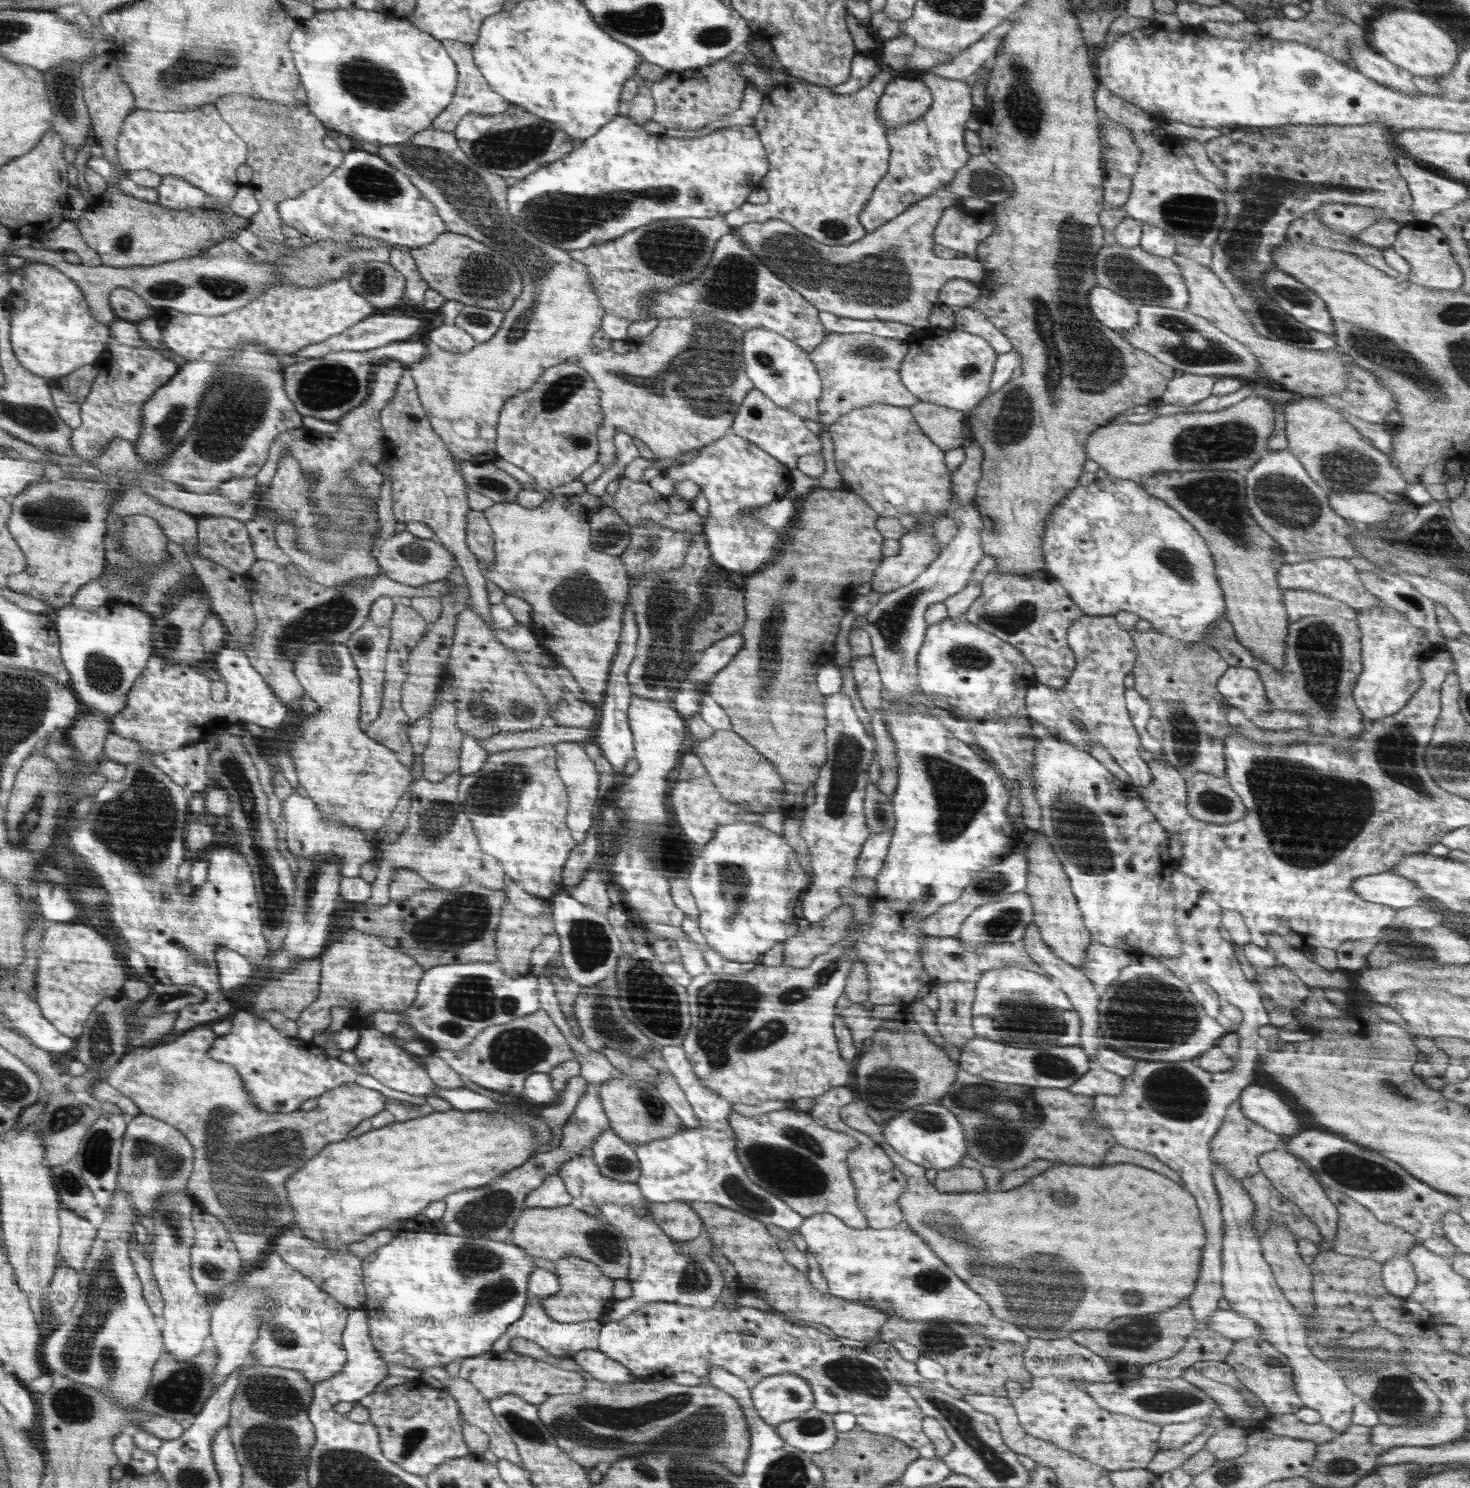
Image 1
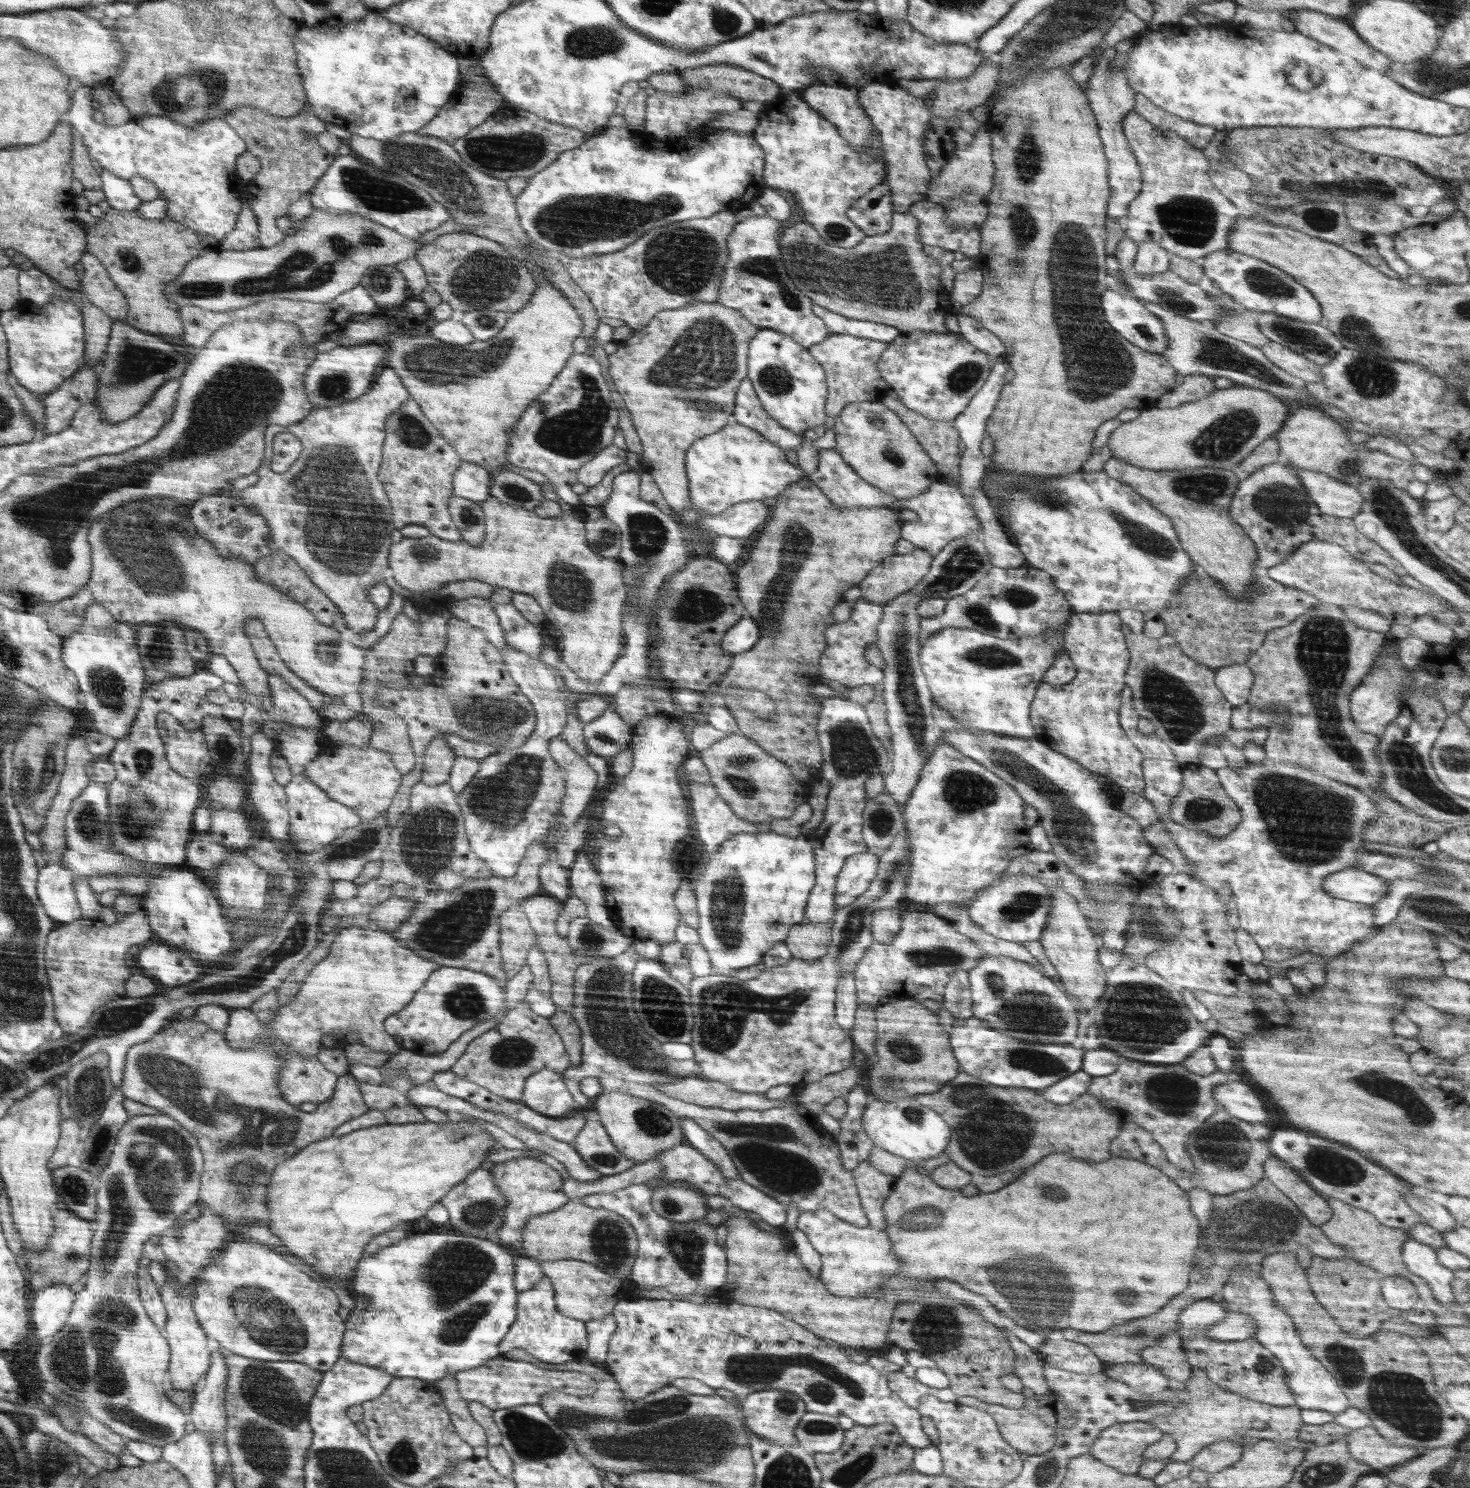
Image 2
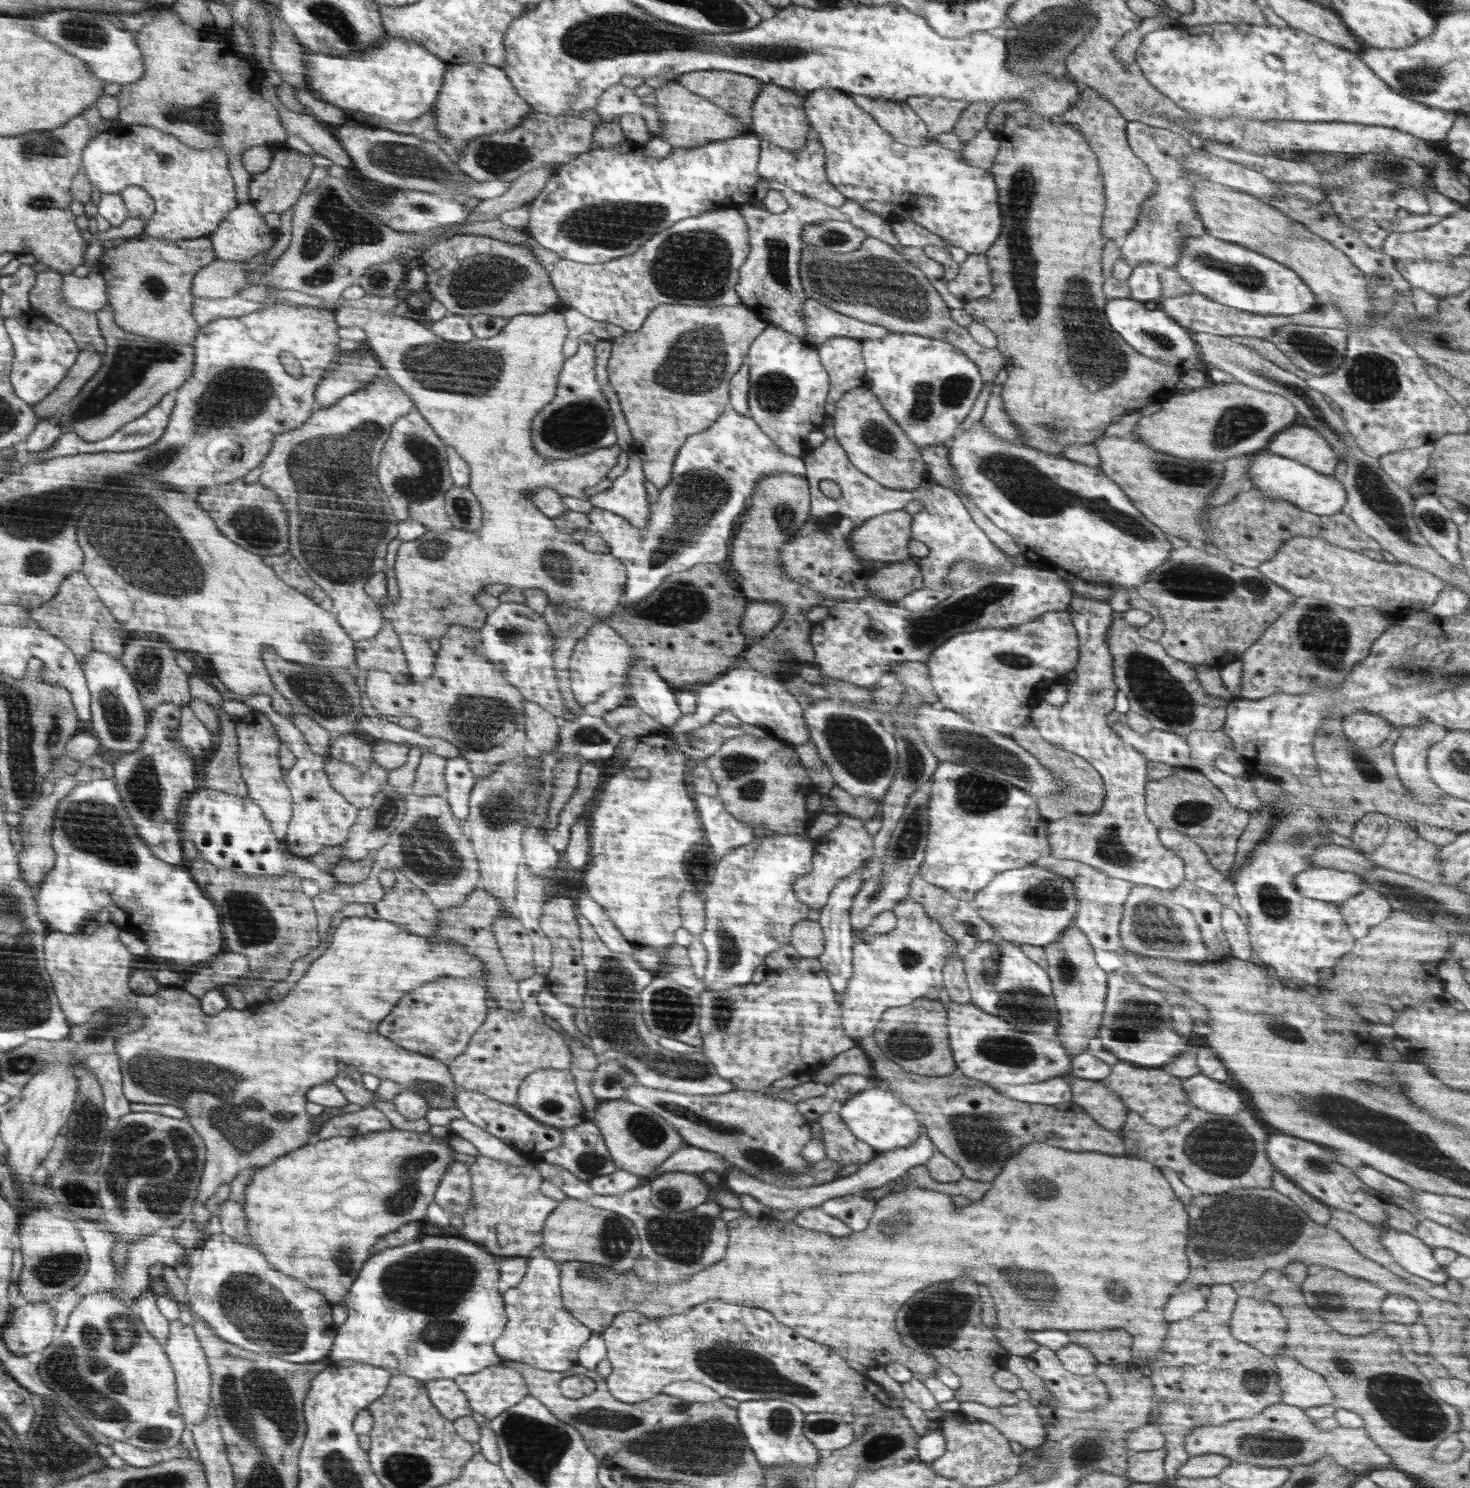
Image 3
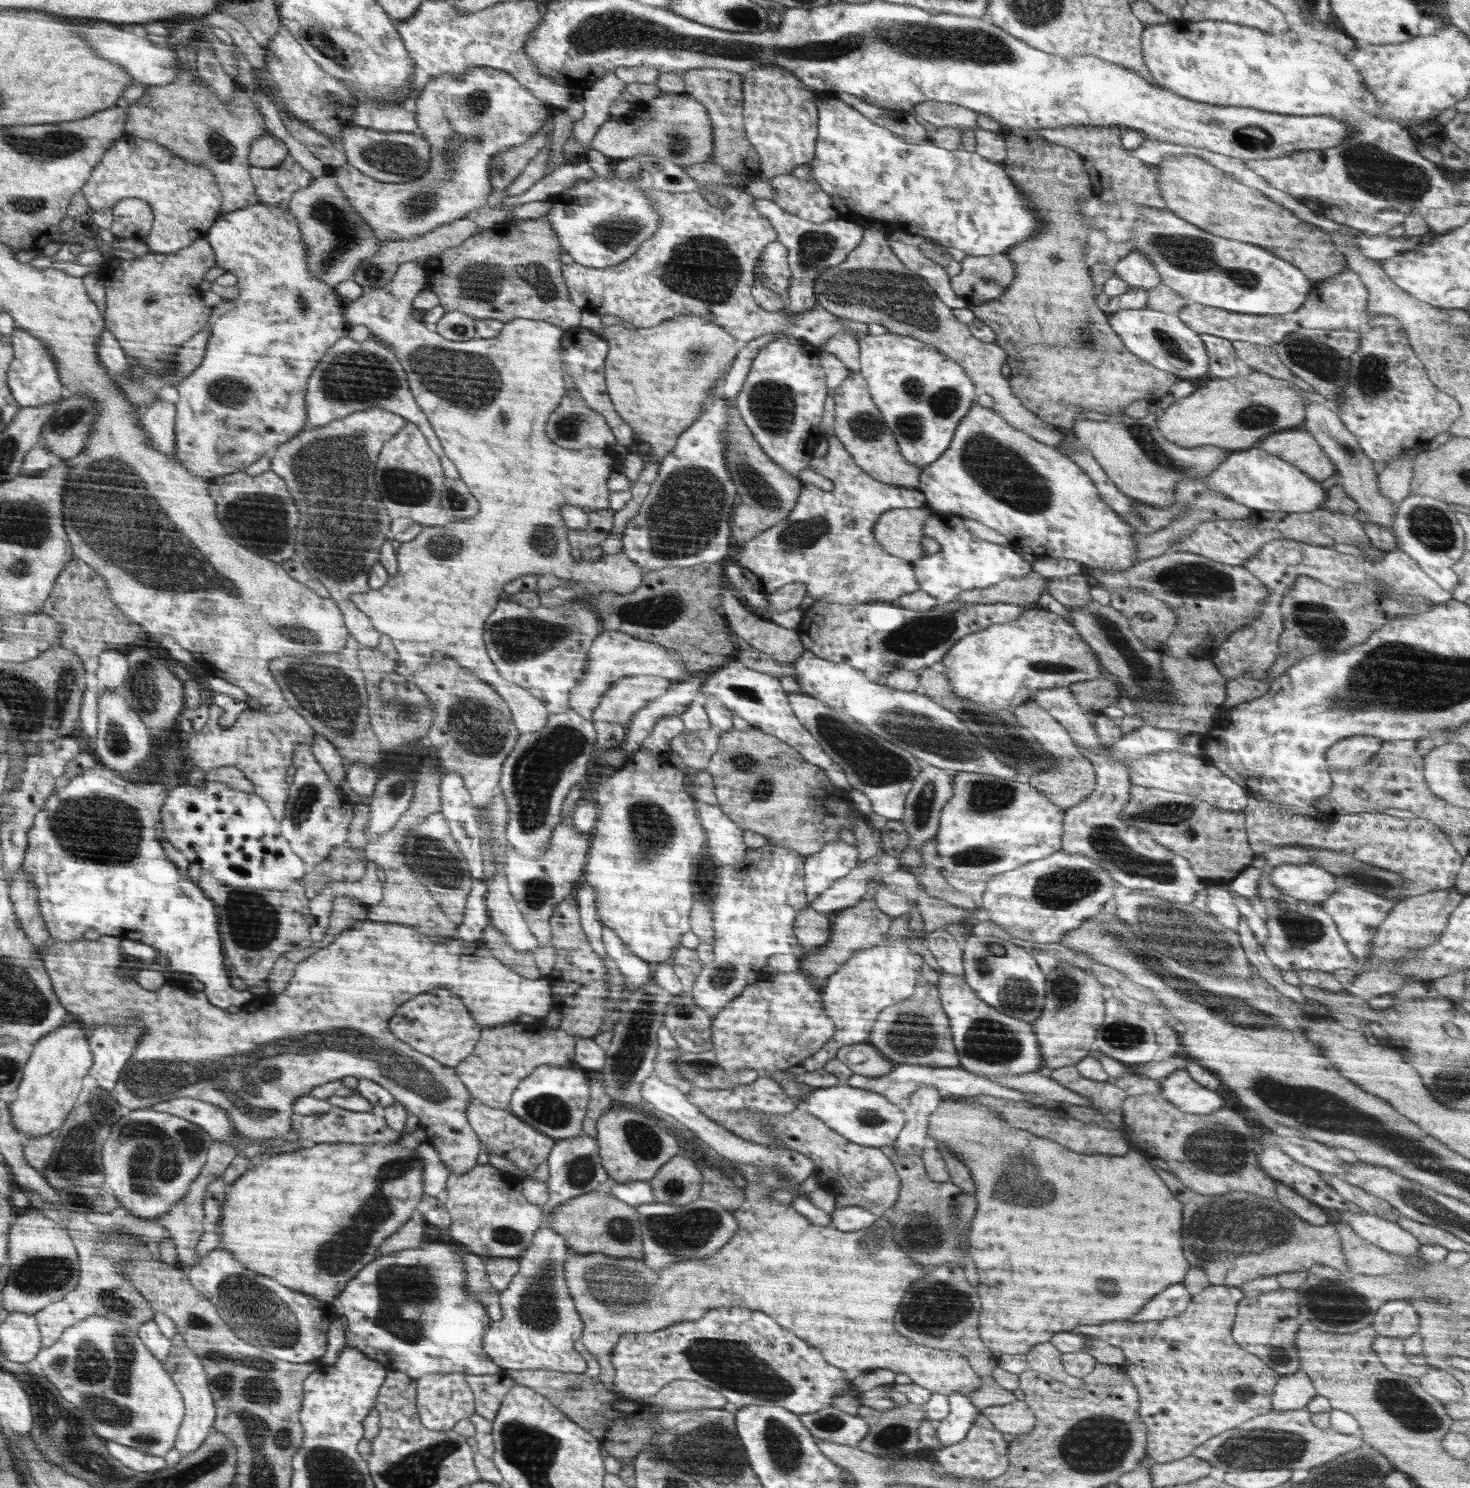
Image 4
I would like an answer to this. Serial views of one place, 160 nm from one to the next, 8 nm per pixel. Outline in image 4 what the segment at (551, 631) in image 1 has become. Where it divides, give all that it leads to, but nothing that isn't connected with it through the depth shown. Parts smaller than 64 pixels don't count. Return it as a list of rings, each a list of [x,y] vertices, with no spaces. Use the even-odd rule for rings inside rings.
[[[416,261],[401,264],[393,280],[386,286],[364,291],[360,298],[352,300],[345,307],[344,317],[350,326],[366,326],[371,337],[394,350],[407,374],[411,393],[418,396],[418,406],[424,410],[445,456],[454,463],[460,480],[478,500],[479,511],[476,516],[462,522],[456,522],[448,512],[448,524],[423,527],[414,540],[402,543],[398,549],[398,574],[390,578],[384,587],[354,594],[351,599],[371,618],[382,635],[394,636],[392,640],[395,646],[398,644],[396,647],[401,660],[413,673],[429,666],[434,650],[448,654],[503,696],[520,732],[534,732],[546,726],[549,712],[533,694],[507,681],[498,672],[482,640],[482,628],[486,618],[496,610],[505,584],[526,574],[554,574],[564,584],[567,580],[573,580],[576,586],[580,585],[582,590],[591,594],[630,594],[630,590],[636,591],[641,586],[644,572],[624,554],[603,555],[594,562],[583,558],[576,562],[567,542],[570,528],[564,524],[561,516],[564,505],[587,506],[592,511],[609,508],[611,492],[606,488],[606,480],[617,468],[617,457],[612,458],[606,449],[564,449],[554,445],[544,434],[550,412],[553,414],[561,406],[561,400],[567,392],[562,378],[563,336],[558,325],[543,320],[517,318],[504,323],[494,338],[475,336],[472,340],[458,342],[435,335],[426,328],[412,307],[414,298],[427,286],[423,267]],[[604,630],[593,640],[589,648],[585,671],[578,679],[578,686],[569,697],[569,704],[574,712],[580,713],[586,720],[593,721],[592,711],[598,706],[602,695],[625,676],[648,674],[666,679],[683,680],[685,668],[683,660],[673,652],[655,642],[646,642],[630,637],[626,633],[614,630]]]

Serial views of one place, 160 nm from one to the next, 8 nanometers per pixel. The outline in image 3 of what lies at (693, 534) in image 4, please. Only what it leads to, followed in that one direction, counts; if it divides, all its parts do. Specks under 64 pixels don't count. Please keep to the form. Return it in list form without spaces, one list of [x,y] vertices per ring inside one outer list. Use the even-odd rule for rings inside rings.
[[[728,404],[714,425],[686,440],[675,459],[672,481],[659,491],[659,499],[651,503],[643,528],[632,526],[610,510],[592,507],[585,514],[590,521],[589,530],[602,536],[610,548],[609,554],[618,557],[628,569],[623,606],[634,606],[634,602],[653,594],[667,576],[685,571],[690,564],[684,564],[684,544],[688,552],[686,560],[692,560],[692,530],[704,532],[704,522],[736,522],[756,483],[772,473],[805,476],[805,464],[800,457],[780,452],[752,418],[740,415]],[[704,506],[714,508],[702,516]]]

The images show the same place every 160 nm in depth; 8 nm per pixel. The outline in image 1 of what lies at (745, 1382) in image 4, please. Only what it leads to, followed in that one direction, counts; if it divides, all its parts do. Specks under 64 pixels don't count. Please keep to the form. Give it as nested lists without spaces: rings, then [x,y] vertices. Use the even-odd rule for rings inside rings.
[[[651,1302],[642,1308],[637,1308],[626,1318],[608,1321],[601,1325],[600,1346],[597,1348],[612,1360],[617,1360],[624,1368],[630,1369],[632,1376],[642,1382],[661,1382],[672,1379],[682,1372],[690,1372],[707,1381],[710,1369],[724,1370],[740,1380],[760,1382],[768,1376],[776,1374],[794,1374],[808,1382],[816,1410],[830,1415],[836,1412],[852,1412],[868,1432],[878,1435],[888,1435],[910,1448],[918,1449],[928,1446],[930,1440],[923,1432],[924,1412],[905,1390],[892,1380],[886,1365],[876,1355],[869,1353],[866,1346],[855,1345],[838,1339],[832,1339],[814,1327],[795,1325],[782,1319],[779,1315],[768,1315],[765,1311],[752,1307],[740,1307],[736,1311],[726,1312],[720,1303],[712,1308],[694,1308],[685,1304],[670,1302]]]

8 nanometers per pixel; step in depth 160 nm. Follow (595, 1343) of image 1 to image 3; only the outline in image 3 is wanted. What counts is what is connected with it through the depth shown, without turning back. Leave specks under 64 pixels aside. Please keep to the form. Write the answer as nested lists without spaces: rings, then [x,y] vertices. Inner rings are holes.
[[[536,1251],[529,1257],[528,1268],[520,1284],[502,1292],[506,1312],[509,1316],[505,1332],[495,1343],[495,1352],[502,1360],[522,1362],[522,1364],[528,1364],[534,1368],[546,1369],[548,1372],[562,1373],[578,1365],[578,1350],[588,1340],[592,1330],[590,1327],[584,1326],[563,1307],[560,1272],[560,1264],[557,1261]]]

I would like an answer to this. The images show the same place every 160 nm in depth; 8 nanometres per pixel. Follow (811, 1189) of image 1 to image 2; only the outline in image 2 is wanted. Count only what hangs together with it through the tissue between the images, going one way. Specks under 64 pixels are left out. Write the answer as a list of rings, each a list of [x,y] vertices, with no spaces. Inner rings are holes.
[[[610,1075],[599,1076],[598,1080],[604,1093],[620,1091],[633,1094],[636,1091],[643,1099],[663,1104],[678,1119],[692,1119],[705,1131],[708,1131],[710,1136],[715,1136],[716,1140],[719,1140],[724,1145],[736,1166],[740,1179],[765,1192],[768,1196],[774,1197],[774,1200],[777,1200],[780,1204],[785,1206],[795,1204],[804,1212],[827,1209],[840,1220],[845,1220],[854,1226],[870,1226],[861,1205],[861,1198],[859,1197],[854,1177],[848,1170],[844,1170],[844,1166],[842,1166],[841,1148],[838,1148],[838,1144],[835,1143],[834,1136],[825,1131],[824,1127],[819,1123],[817,1114],[801,1110],[795,1103],[786,1107],[769,1108],[768,1110],[726,1110],[716,1106],[698,1106],[697,1104],[684,1102],[679,1098],[672,1098],[656,1090],[652,1085],[638,1085],[634,1081],[622,1080]]]

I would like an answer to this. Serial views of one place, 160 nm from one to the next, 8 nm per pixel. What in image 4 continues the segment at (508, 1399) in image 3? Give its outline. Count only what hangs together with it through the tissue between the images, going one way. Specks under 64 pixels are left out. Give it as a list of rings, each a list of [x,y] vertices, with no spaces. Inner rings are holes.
[[[502,1372],[488,1376],[466,1375],[466,1381],[476,1398],[476,1414],[493,1421],[501,1409],[502,1401],[512,1391],[512,1379]]]

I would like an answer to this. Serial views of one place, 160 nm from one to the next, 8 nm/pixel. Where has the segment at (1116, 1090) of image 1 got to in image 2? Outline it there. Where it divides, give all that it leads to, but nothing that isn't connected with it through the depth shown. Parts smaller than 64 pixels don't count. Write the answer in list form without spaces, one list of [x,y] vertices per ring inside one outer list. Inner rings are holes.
[[[1082,1070],[1059,1080],[1048,1088],[1042,1088],[1040,1091],[1046,1100],[1056,1104],[1068,1104],[1076,1100],[1079,1096],[1086,1093],[1091,1085],[1091,1076]]]

